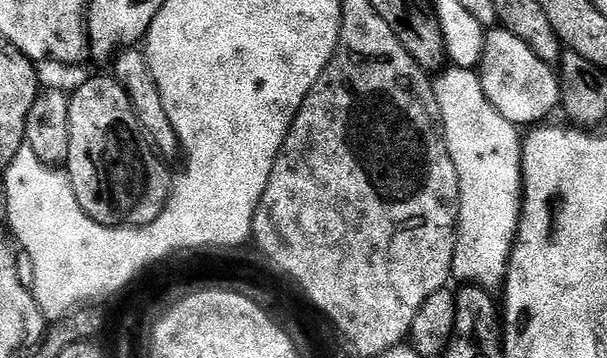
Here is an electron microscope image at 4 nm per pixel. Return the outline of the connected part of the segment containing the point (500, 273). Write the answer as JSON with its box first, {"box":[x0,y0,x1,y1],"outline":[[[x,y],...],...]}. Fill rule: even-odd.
{"box":[432,66,524,290],"outline":[[[448,66],[437,76],[440,77],[435,77],[432,80],[432,89],[438,98],[438,110],[440,111],[440,122],[444,129],[444,141],[448,147],[450,158],[456,167],[458,186],[460,187],[460,226],[456,233],[456,253],[454,254],[454,262],[452,263],[452,274],[457,281],[460,279],[460,282],[464,284],[479,284],[482,288],[496,290],[503,285],[504,279],[508,277],[508,260],[512,256],[512,248],[516,245],[516,231],[520,225],[520,205],[524,199],[524,175],[520,169],[522,132],[517,125],[511,124],[509,120],[502,118],[502,114],[498,114],[498,110],[490,102],[490,98],[486,98],[486,90],[482,90],[482,82],[475,71],[469,68]]]}

